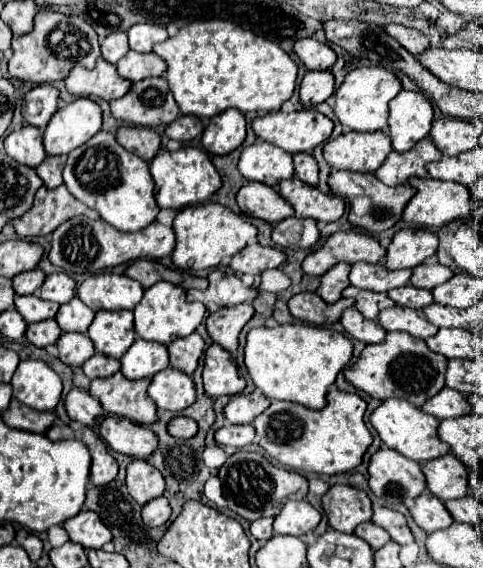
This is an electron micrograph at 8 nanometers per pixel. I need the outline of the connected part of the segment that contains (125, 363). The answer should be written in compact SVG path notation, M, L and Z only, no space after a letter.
M136 339L120 361L122 373L128 379L154 377L158 371L168 367L168 349L162 343Z

